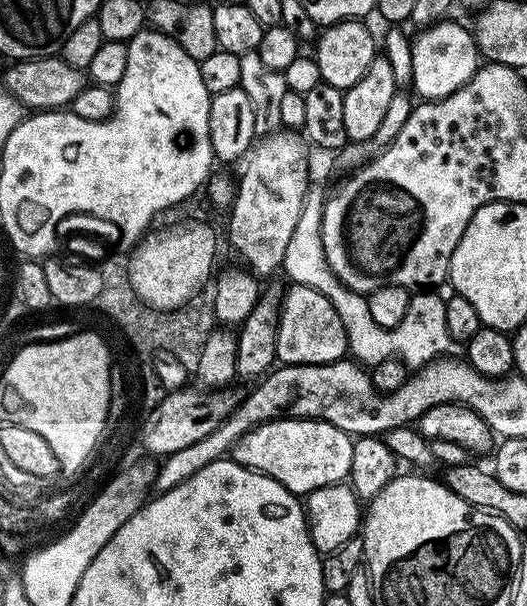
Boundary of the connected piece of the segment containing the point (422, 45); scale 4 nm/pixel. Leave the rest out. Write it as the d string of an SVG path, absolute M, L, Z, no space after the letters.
M442 19L428 27L422 28L418 37L412 38L413 68L412 92L418 93L418 98L425 101L437 101L440 97L459 91L475 76L479 68L479 50L472 32L469 33L457 21Z

